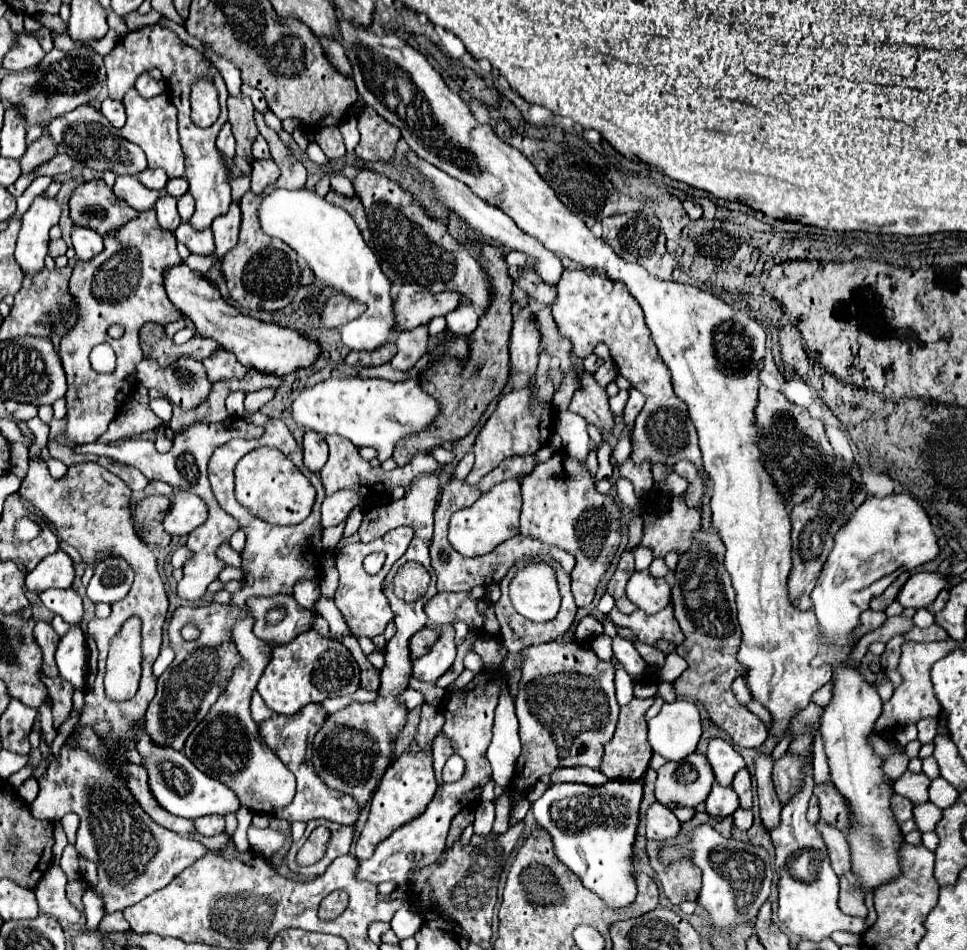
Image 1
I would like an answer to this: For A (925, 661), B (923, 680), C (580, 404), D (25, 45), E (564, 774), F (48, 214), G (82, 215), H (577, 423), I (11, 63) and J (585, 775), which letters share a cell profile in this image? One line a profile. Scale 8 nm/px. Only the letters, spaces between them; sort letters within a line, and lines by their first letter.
A B
C
D I
E J
F
G
H

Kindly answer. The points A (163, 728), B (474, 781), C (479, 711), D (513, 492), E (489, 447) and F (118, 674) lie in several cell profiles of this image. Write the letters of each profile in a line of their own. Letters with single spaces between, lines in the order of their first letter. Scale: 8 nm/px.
A
B C
D
E
F

